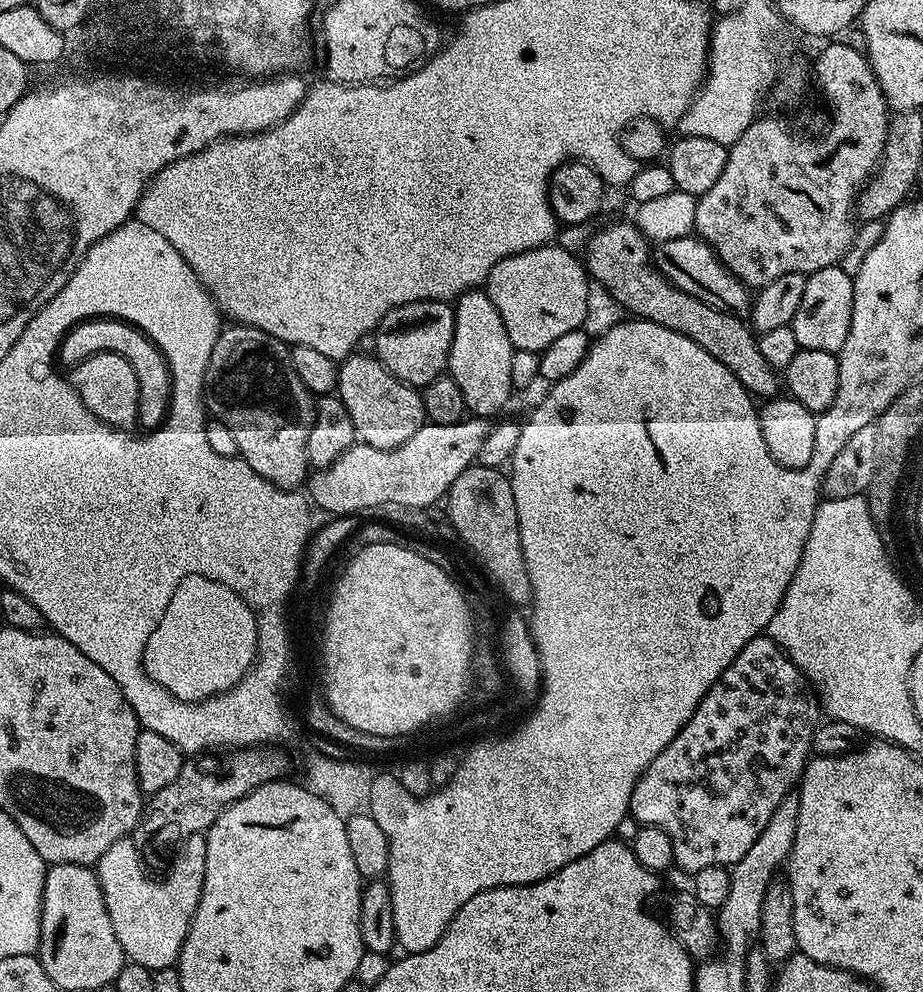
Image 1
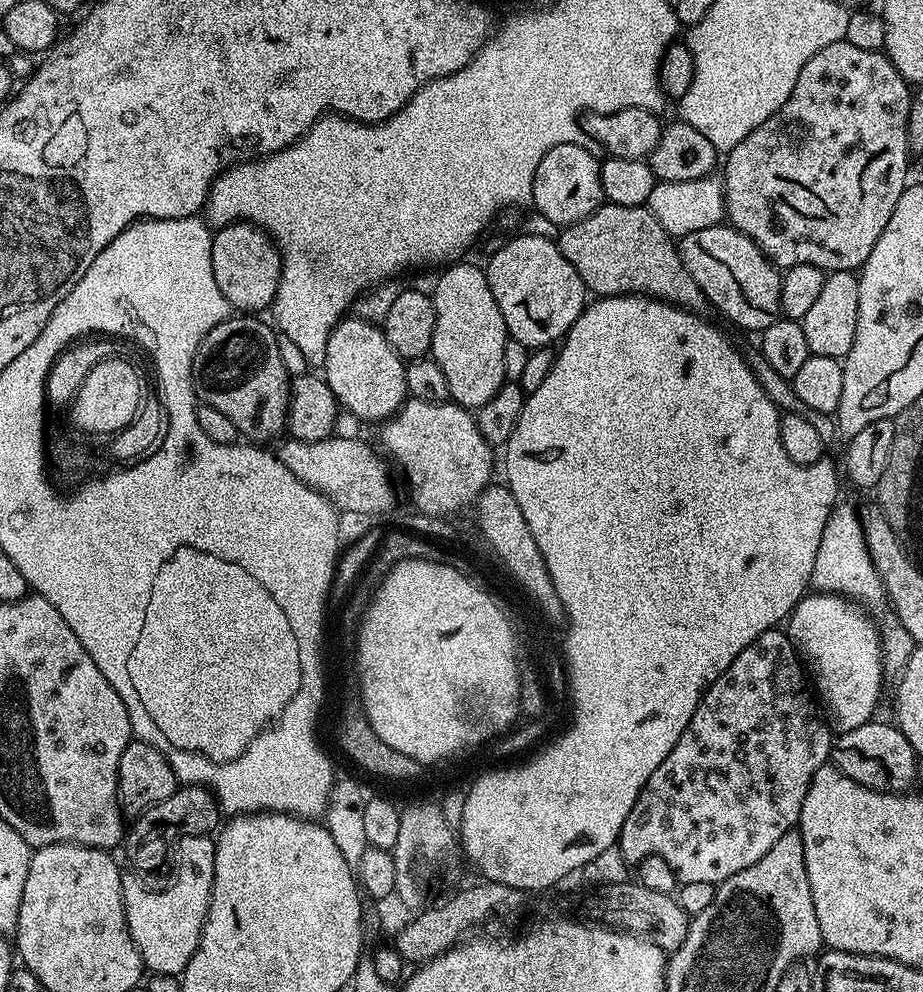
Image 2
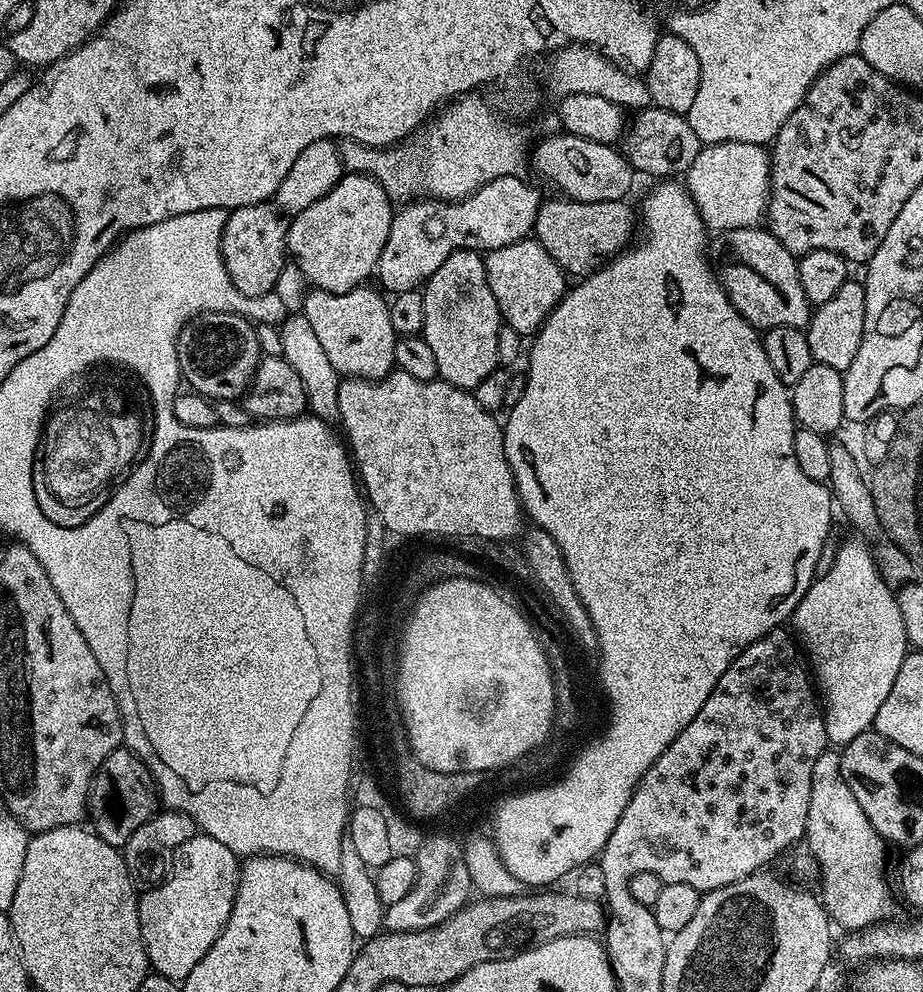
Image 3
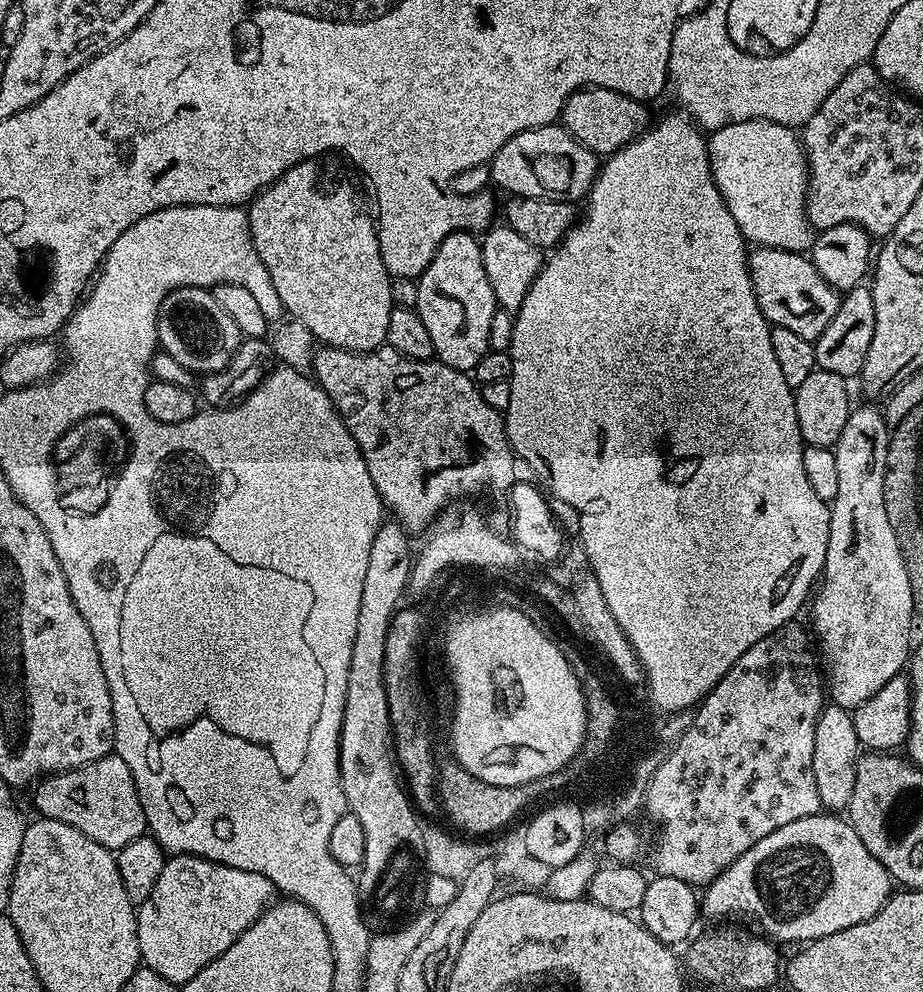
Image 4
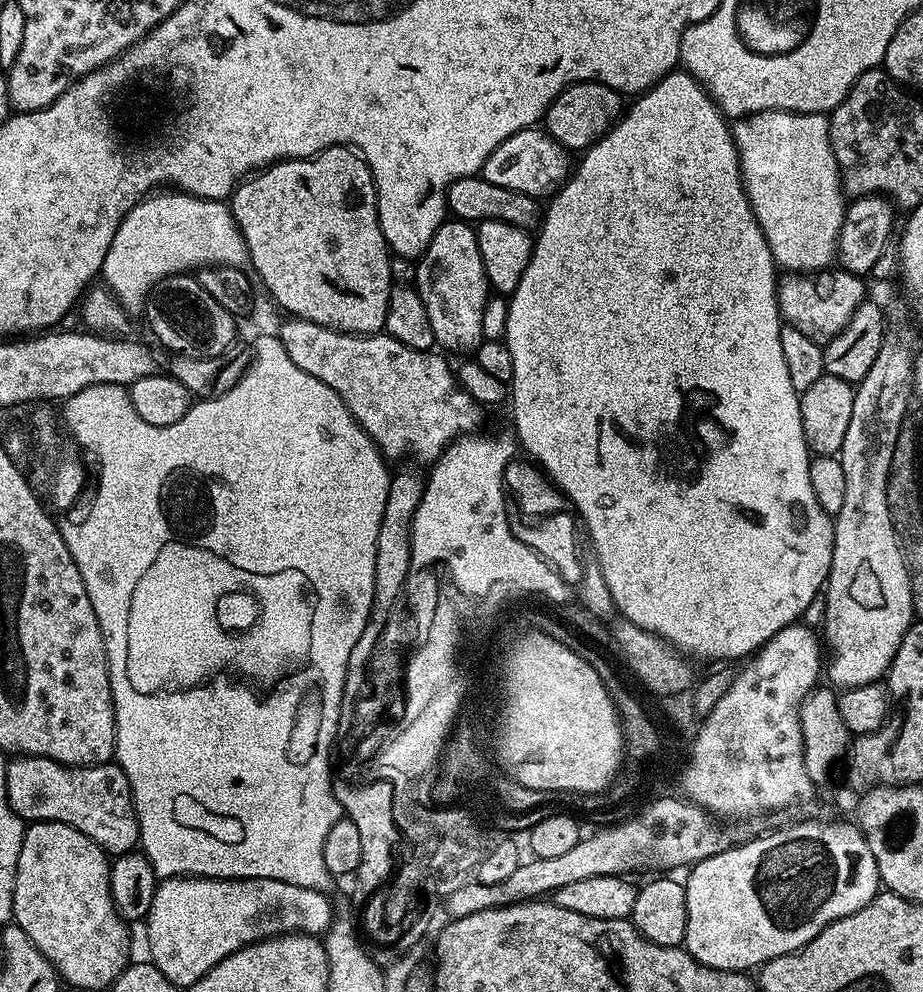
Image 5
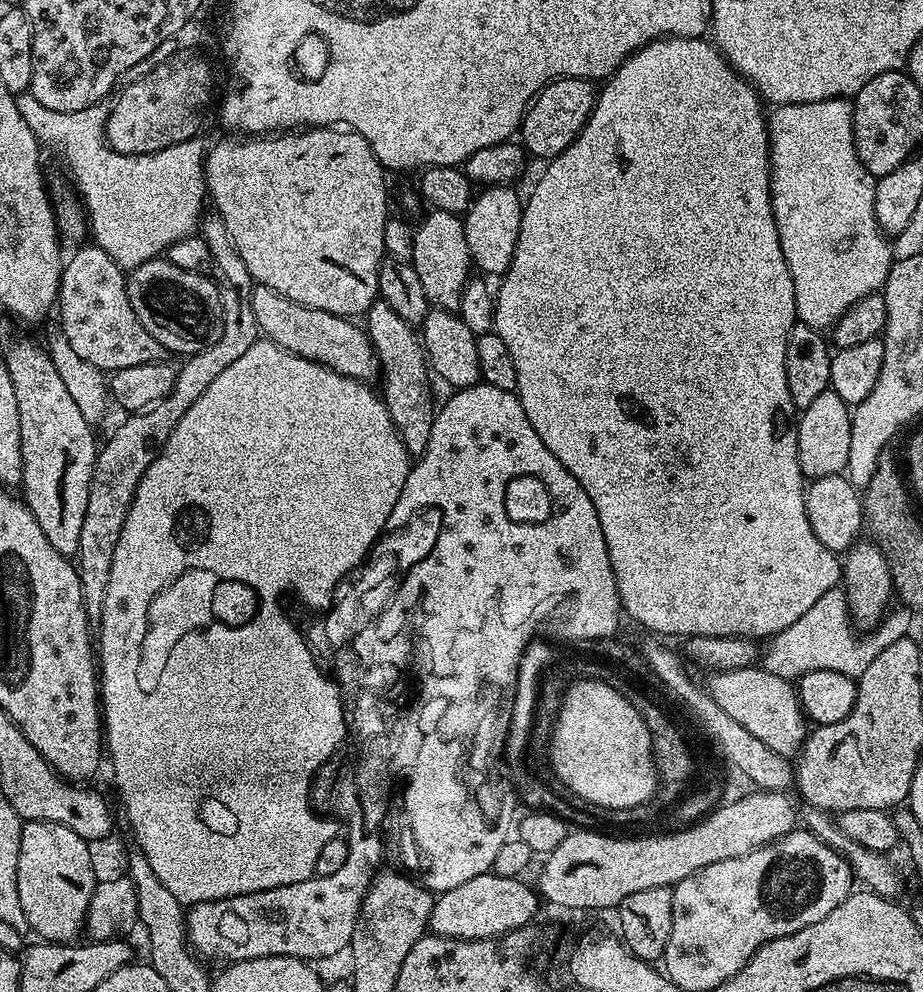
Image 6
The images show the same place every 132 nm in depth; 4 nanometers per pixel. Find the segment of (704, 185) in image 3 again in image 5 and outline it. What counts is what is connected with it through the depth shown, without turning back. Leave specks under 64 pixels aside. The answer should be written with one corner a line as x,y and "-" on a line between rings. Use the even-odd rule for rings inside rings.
753,112
752,115
737,119
731,125
732,137
740,154
740,177
744,179
744,189
748,195
750,206
754,210
754,218
758,218
758,226
762,226
762,234
770,246
770,254
775,258
781,269
792,274
815,274
827,269
828,264
837,259
840,231
844,226
844,211
846,209
846,193
840,183
840,167
830,142
830,126
828,116
823,112

